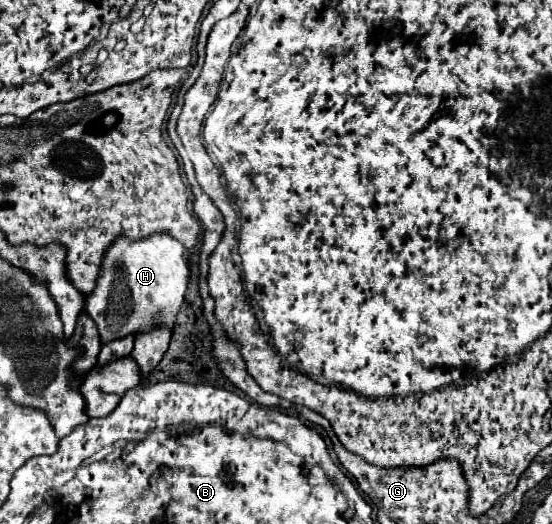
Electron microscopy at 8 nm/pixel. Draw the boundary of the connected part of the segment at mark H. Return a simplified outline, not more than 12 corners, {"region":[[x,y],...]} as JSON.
{"region":[[118,237],[86,301],[102,345],[174,329],[182,243]]}

